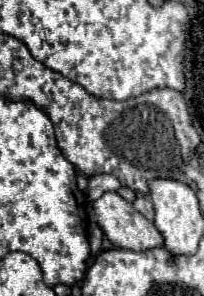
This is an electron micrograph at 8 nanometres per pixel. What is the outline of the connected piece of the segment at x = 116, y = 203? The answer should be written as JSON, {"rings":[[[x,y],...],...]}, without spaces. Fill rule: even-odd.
{"rings":[[[105,192],[93,202],[93,210],[103,234],[119,248],[143,252],[163,244],[163,236],[153,222],[143,218],[143,214],[117,192]]]}

